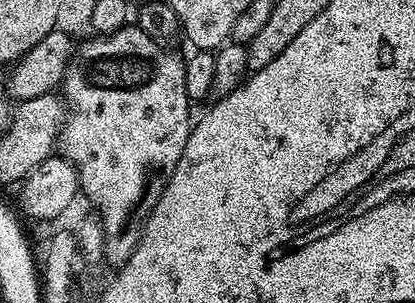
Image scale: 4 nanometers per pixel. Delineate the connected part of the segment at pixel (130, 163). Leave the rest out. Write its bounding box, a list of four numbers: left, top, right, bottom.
[57,27,192,267]

